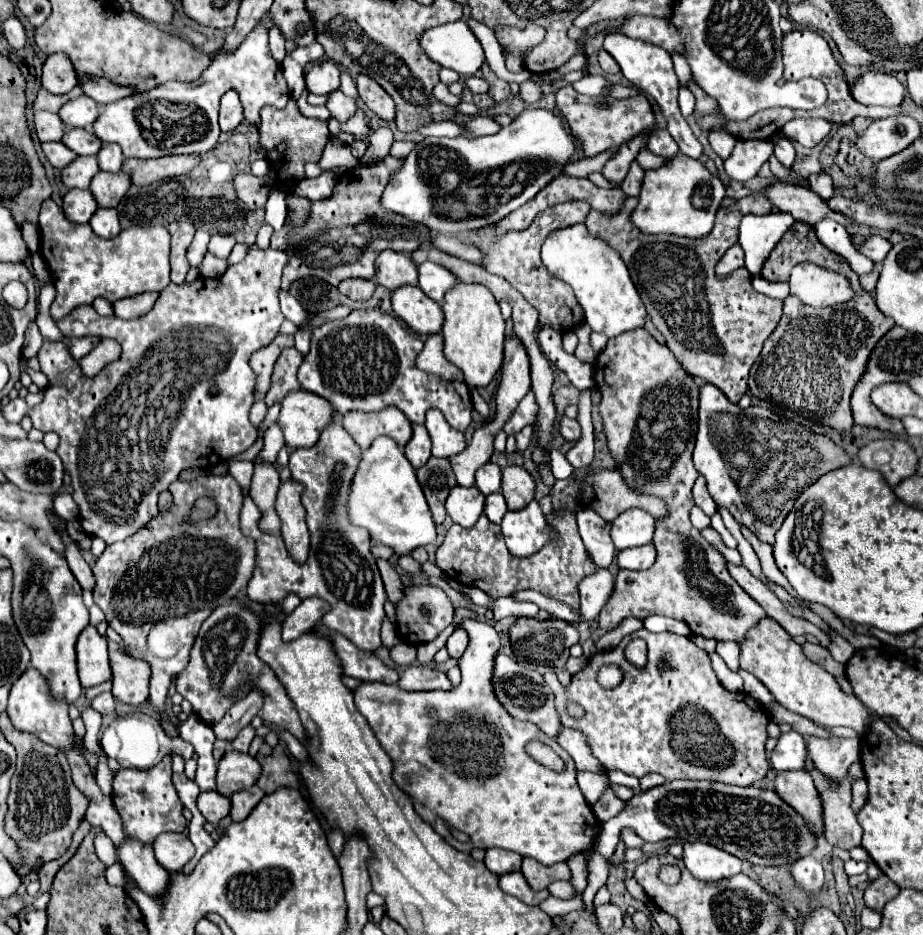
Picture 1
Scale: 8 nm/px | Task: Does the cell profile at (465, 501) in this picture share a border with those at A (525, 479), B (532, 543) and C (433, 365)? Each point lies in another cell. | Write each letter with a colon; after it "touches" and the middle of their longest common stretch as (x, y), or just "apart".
A: apart
B: apart
C: apart

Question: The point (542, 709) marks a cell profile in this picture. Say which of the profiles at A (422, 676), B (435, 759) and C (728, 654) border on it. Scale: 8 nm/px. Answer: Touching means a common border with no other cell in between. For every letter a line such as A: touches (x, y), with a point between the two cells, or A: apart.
A: apart
B: touches (508, 711)
C: apart

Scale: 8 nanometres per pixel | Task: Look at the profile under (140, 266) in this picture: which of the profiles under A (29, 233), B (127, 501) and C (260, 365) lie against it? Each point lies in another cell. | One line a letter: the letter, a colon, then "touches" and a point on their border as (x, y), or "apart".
A: touches (40, 238)
B: touches (73, 310)
C: apart

